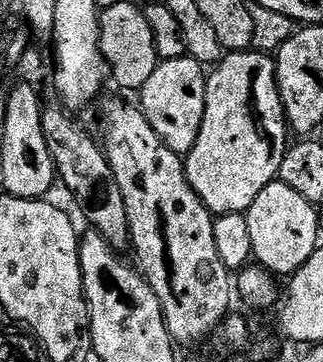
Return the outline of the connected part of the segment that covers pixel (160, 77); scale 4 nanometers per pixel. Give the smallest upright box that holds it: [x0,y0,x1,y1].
[141,56,207,156]

